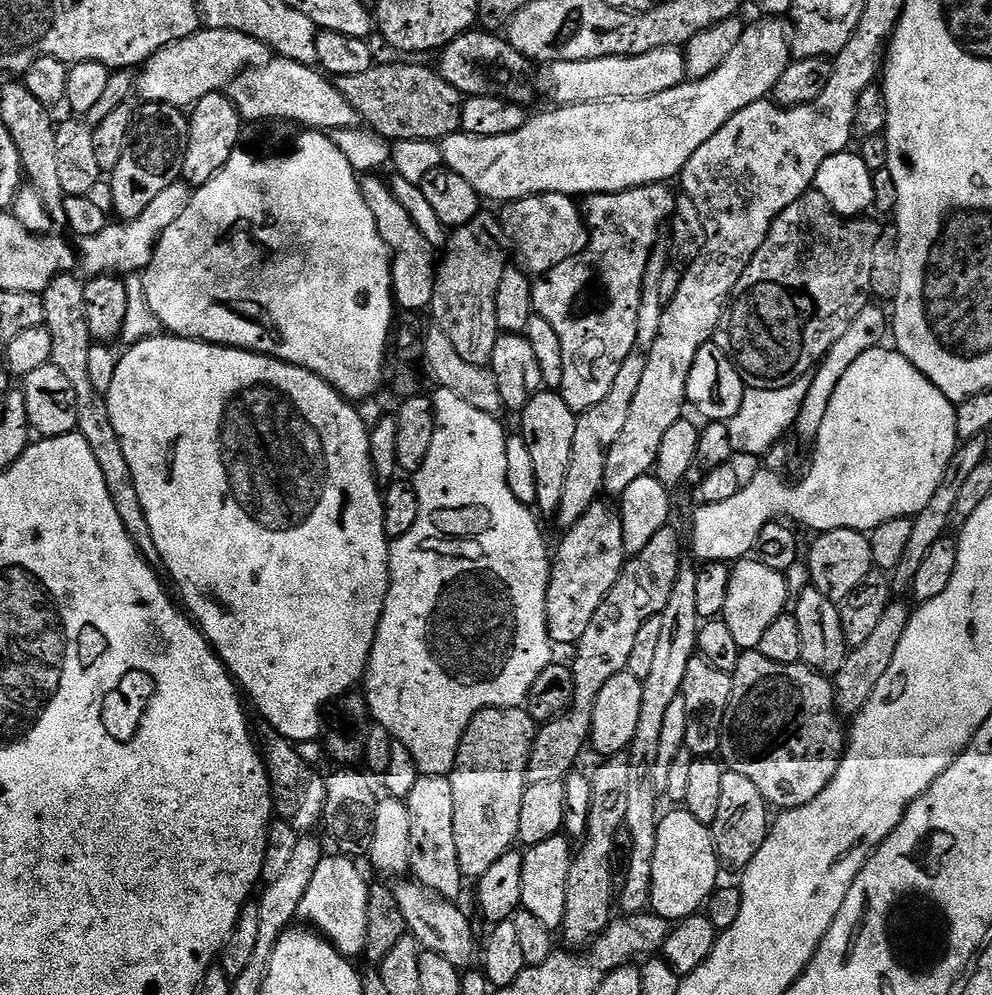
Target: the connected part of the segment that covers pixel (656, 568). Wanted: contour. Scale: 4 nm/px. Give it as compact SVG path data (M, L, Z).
M669 526L658 530L658 534L650 538L646 550L635 553L625 563L618 582L614 582L614 590L606 594L586 634L582 634L579 644L575 645L576 657L570 660L573 674L572 703L559 716L537 727L534 746L530 750L528 784L564 780L577 767L575 764L579 762L584 747L589 747L594 702L598 702L598 693L602 686L606 686L606 682L610 682L610 678L614 678L614 674L627 669L634 638L638 630L642 630L642 622L660 615L670 599L682 557L680 536L674 528Z

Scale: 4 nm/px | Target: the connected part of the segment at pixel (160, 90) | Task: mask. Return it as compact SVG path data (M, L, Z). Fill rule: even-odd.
M208 28L158 49L139 69L138 96L140 92L141 101L172 104L184 110L195 106L206 94L227 89L246 66L263 66L269 59L270 50L253 36L223 28Z

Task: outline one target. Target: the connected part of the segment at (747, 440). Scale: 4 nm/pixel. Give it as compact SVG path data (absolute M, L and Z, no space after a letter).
M812 369L802 374L801 378L795 379L789 386L774 390L762 390L758 386L747 387L738 414L726 422L733 453L750 454L759 458L767 455L780 442L779 439L795 427L815 374L815 369Z

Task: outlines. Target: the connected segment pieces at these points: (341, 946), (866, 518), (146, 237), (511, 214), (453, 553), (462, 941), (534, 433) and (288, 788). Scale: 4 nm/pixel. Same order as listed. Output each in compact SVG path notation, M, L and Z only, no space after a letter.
M344 854L325 855L314 870L314 879L302 898L299 919L314 926L329 944L343 956L358 958L364 956L366 946L366 902L368 901L369 881L364 881L362 873L356 869L355 859Z
M879 346L862 354L843 374L830 398L829 408L816 430L812 465L796 493L779 480L772 470L761 470L740 491L721 504L701 504L692 516L691 555L700 562L739 562L752 552L762 526L779 521L786 508L793 508L792 516L800 524L819 534L830 530L858 530L867 533L894 518L914 518L934 498L950 458L958 447L956 435L956 405L946 398L901 352Z
M184 182L171 184L142 214L125 219L124 224L109 222L97 236L85 236L80 243L80 264L88 271L89 277L105 274L140 274L147 268L152 255L164 232L178 222L178 218L192 201L192 192Z
M542 193L507 201L503 207L500 224L504 227L504 236L512 243L517 262L532 278L543 277L544 273L577 251L580 228L582 232L582 208L573 197L562 193Z
M437 387L431 395L432 409L436 416L434 442L430 442L430 454L426 462L414 473L416 488L411 479L396 478L383 489L384 532L388 535L390 551L388 553L388 593L384 603L384 613L376 631L376 641L368 659L366 673L366 699L371 719L379 727L388 731L393 741L406 746L413 756L416 768L425 776L448 776L456 764L458 746L464 737L464 731L470 726L473 716L483 708L519 708L527 701L531 687L542 670L553 663L554 645L548 636L546 622L546 590L550 571L550 548L544 545L544 536L532 517L533 509L514 496L507 484L507 440L506 431L493 413L474 410L470 402L458 398L450 390Z
M412 878L401 879L397 884L400 885L395 885L394 891L398 910L402 910L402 918L406 918L408 932L415 936L417 945L434 954L442 954L442 958L446 958L446 962L450 962L455 968L467 969L471 965L468 963L475 956L477 959L478 936L476 940L467 914L459 908L461 905L451 900L443 900Z
M541 390L530 398L519 416L519 431L529 448L534 482L537 484L535 507L556 508L556 496L562 496L562 486L566 486L566 474L570 474L570 450L574 450L577 413L572 412L570 406L566 406L559 391Z
M261 723L258 728L258 744L262 749L264 769L268 772L268 781L272 787L272 807L275 815L284 820L294 830L308 834L312 827L323 818L328 808L326 794L327 779L319 776L306 761L300 757L300 752L293 741L278 735L269 724Z

